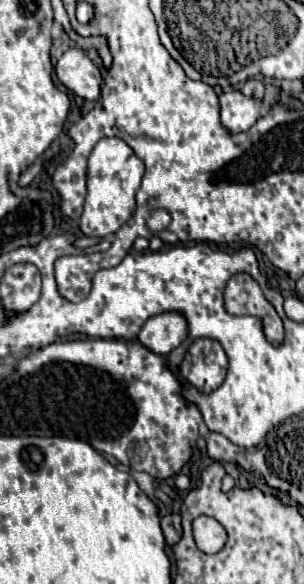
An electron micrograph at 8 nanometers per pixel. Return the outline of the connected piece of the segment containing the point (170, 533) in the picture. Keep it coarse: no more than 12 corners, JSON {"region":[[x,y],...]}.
{"region":[[167,514],[161,518],[161,530],[167,544],[181,538],[181,516]]}

